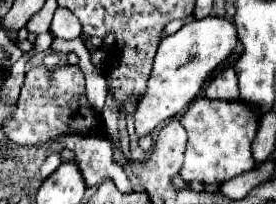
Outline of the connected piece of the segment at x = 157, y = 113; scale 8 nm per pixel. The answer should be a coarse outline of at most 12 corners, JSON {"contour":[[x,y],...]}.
{"contour":[[207,16],[161,38],[135,132],[189,108],[233,52],[235,26]]}

